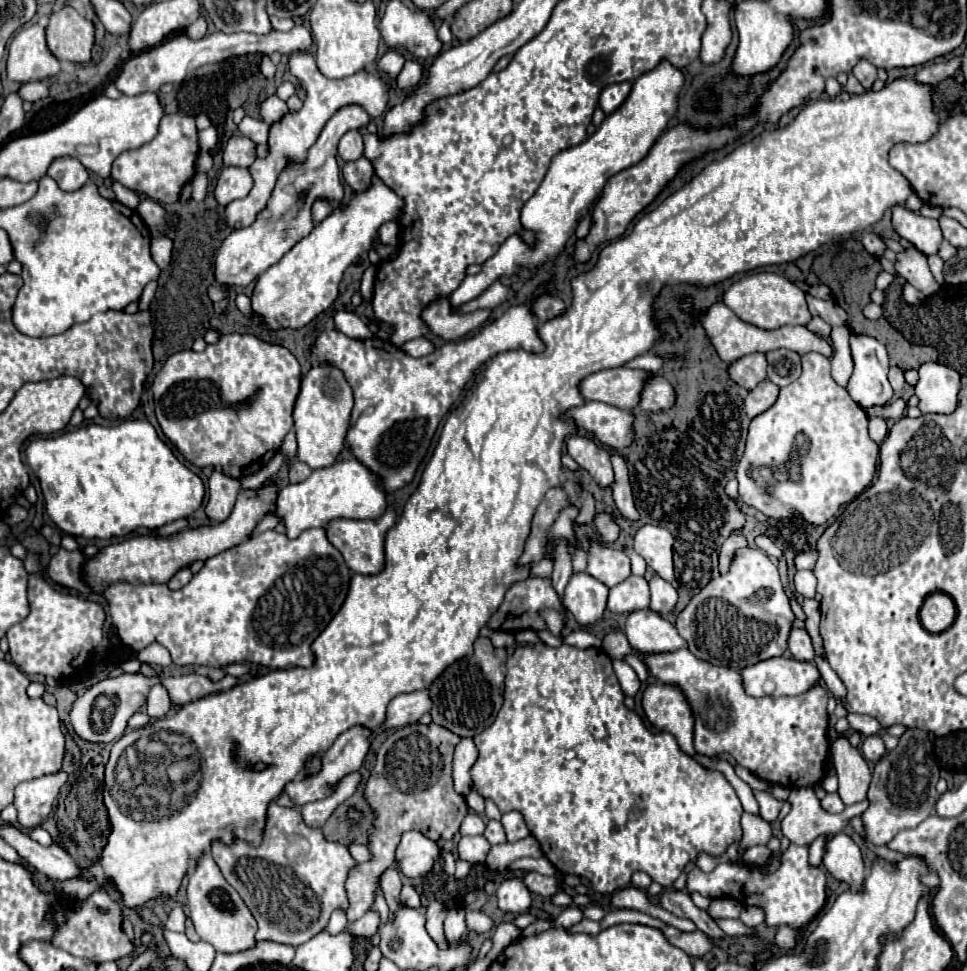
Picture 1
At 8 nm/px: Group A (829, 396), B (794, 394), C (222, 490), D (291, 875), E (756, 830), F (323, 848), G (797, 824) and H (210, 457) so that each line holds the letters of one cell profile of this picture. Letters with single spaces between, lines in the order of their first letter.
A B
C
D F
E
G
H

